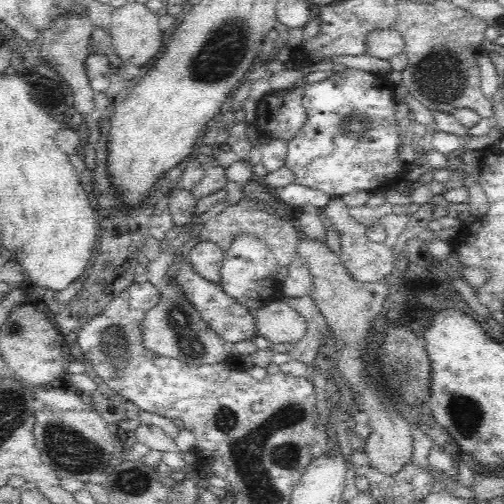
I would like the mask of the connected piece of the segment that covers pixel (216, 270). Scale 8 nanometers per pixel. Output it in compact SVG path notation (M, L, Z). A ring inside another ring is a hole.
M200 241L186 256L193 271L208 282L220 285L220 270L226 260L226 253L217 244Z

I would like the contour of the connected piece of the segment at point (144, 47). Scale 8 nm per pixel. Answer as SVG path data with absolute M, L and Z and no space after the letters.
M138 1L127 2L115 9L110 17L109 33L117 54L125 64L134 64L141 68L154 56L159 56L164 48L163 32L158 28L158 17L144 3Z

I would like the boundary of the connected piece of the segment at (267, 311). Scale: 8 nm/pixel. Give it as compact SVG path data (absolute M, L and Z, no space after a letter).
M279 300L262 307L254 318L259 336L274 344L296 343L304 338L308 330L306 319Z

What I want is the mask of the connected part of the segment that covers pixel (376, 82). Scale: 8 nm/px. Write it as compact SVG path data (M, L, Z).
M350 68L324 82L310 84L302 100L308 119L302 131L288 145L289 154L286 156L286 166L295 176L294 184L317 188L330 198L336 198L360 190L371 191L380 186L391 189L404 181L407 165L400 161L402 140L398 134L397 101L393 87L385 74Z

